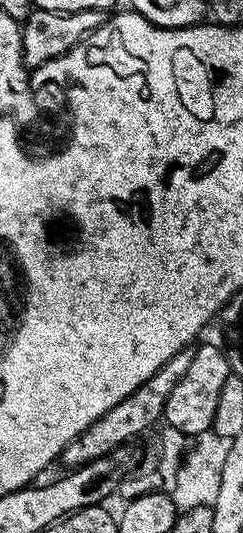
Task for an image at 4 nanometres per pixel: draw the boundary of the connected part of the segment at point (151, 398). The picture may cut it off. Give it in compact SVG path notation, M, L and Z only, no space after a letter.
M195 349L175 352L175 356L171 356L171 360L167 360L167 364L163 364L163 368L159 368L159 372L155 372L155 376L151 376L139 388L135 388L135 392L131 392L131 396L127 396L127 400L119 400L119 404L115 404L115 408L111 408L102 418L95 420L95 424L88 426L61 453L60 465L65 465L66 471L86 466L95 460L106 458L108 454L115 452L121 446L130 445L134 441L132 438L147 433L149 429L152 431L162 421L167 408L167 399L170 398L171 392L175 392L175 384L179 384L179 380L183 380L183 375L187 373L187 367L191 365L191 360L195 360Z

